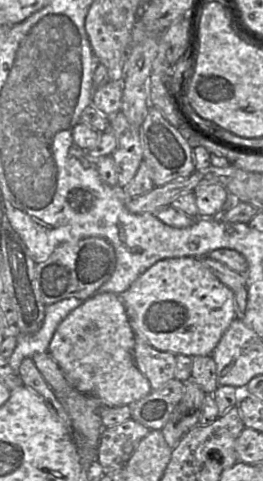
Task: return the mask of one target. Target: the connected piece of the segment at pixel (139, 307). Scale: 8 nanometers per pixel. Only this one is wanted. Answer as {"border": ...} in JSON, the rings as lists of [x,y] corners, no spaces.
{"border":[[[194,257],[158,261],[120,297],[135,336],[143,335],[153,348],[175,355],[211,355],[235,318],[235,293]]]}

